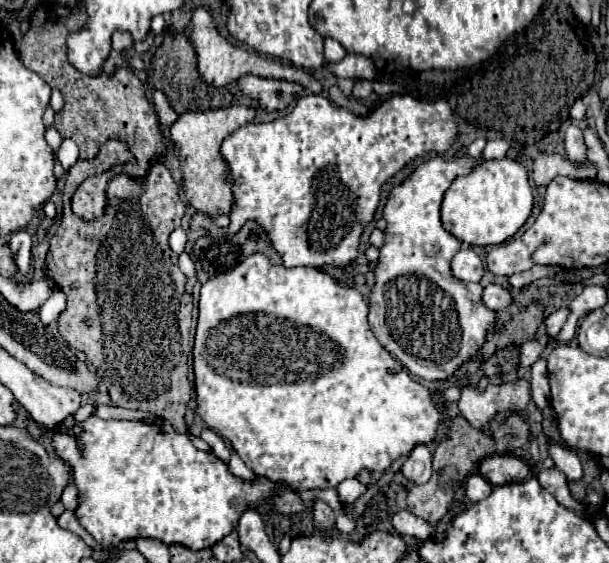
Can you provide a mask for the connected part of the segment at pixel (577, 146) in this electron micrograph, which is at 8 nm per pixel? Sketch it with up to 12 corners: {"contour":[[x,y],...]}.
{"contour":[[570,126],[564,136],[566,158],[574,164],[588,162],[584,132]]}

